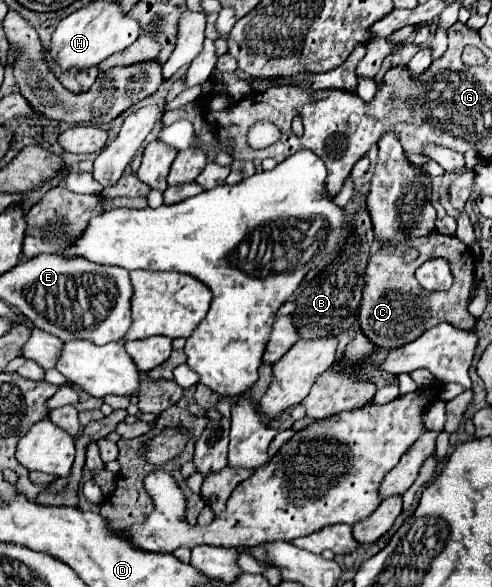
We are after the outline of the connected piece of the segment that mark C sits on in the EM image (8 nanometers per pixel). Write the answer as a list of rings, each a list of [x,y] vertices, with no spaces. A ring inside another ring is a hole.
[[[436,231],[436,235],[408,239],[404,245],[390,249],[382,247],[370,261],[368,261],[368,281],[364,287],[364,297],[360,303],[360,325],[366,337],[382,347],[382,349],[396,349],[402,347],[416,337],[420,337],[430,327],[436,327],[442,321],[448,321],[462,329],[474,329],[476,317],[468,313],[468,299],[474,283],[474,253],[464,249],[458,237],[448,237]],[[408,245],[408,247],[404,247]],[[406,249],[418,249],[418,259],[412,263],[404,261]],[[430,257],[444,257],[448,259],[454,275],[454,285],[448,291],[426,291],[418,285],[414,271]]]

